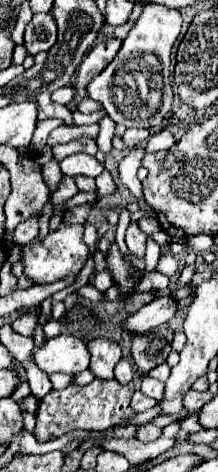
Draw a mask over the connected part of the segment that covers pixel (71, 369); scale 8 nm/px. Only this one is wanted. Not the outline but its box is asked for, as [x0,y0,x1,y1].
[35,335,89,375]

